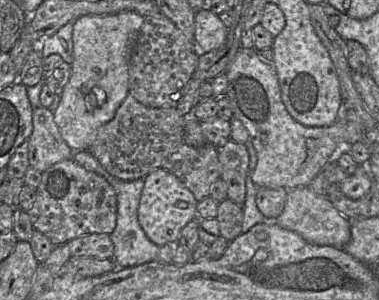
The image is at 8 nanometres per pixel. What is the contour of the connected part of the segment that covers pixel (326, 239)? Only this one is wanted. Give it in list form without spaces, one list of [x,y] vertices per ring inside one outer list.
[[[310,186],[298,187],[288,192],[285,207],[276,218],[276,223],[319,246],[344,248],[351,239],[350,220],[334,207],[326,195],[316,194]]]

